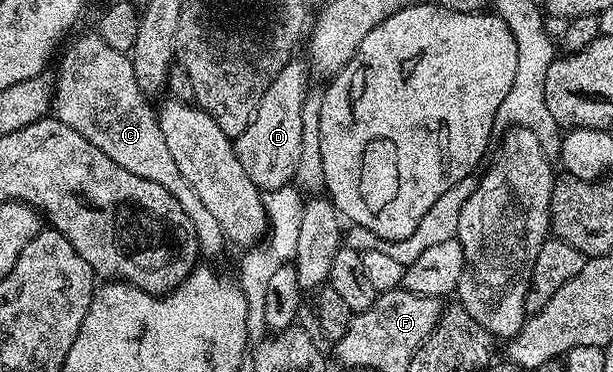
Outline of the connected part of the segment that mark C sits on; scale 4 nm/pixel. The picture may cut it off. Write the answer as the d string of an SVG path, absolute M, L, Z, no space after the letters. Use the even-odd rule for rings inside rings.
M96 32L86 34L70 44L71 42L67 45L69 48L62 58L60 70L54 80L54 112L57 119L82 134L88 142L102 150L102 154L113 159L124 170L130 171L130 174L161 185L172 197L177 198L178 204L185 212L188 208L196 208L198 194L189 182L182 178L181 171L171 157L170 148L161 132L159 117L155 109L147 104L147 95L138 86L131 57L127 53L111 49Z

